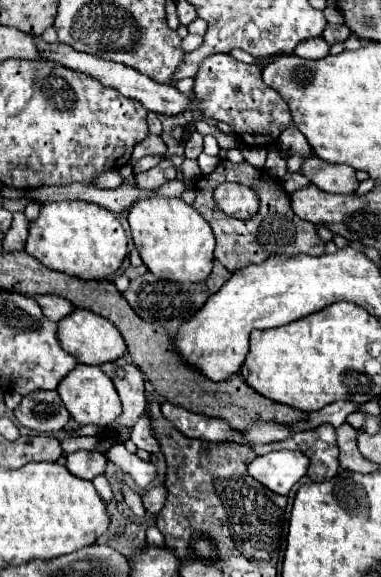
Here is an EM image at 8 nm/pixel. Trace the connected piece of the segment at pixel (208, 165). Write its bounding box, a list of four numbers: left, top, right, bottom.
[198,154,220,174]

